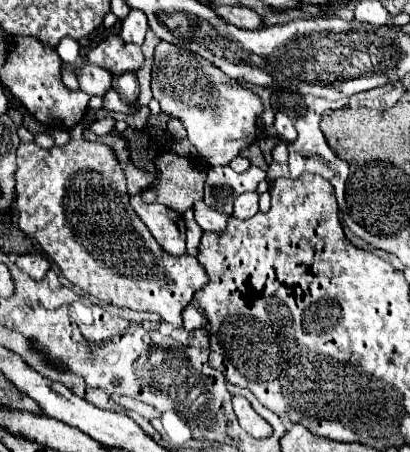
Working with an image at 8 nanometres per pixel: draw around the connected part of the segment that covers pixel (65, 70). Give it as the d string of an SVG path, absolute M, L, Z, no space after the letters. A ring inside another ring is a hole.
M84 56L74 63L63 63L61 67L62 81L71 90L79 90L79 85L75 70L82 68L88 63L87 57Z

